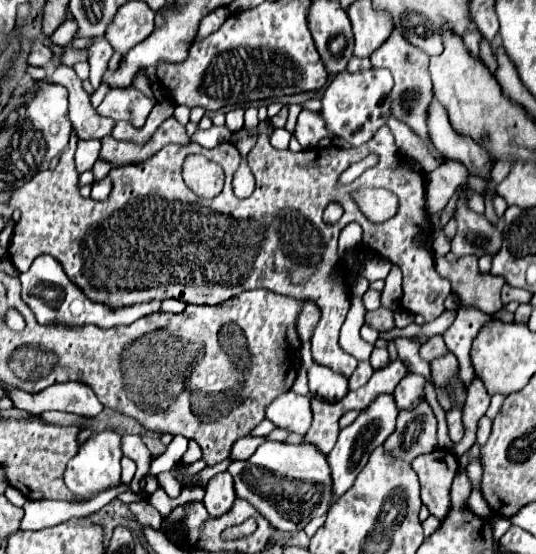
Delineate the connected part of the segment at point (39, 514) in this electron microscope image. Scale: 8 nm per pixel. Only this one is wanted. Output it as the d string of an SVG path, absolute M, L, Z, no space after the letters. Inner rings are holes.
M123 484L101 492L86 502L58 502L58 500L26 500L24 504L24 518L20 528L24 530L40 530L46 526L54 526L66 522L76 516L88 516L95 513L130 489L130 485Z

